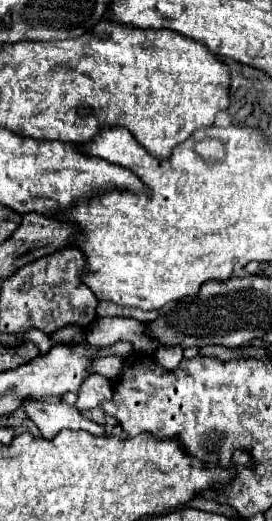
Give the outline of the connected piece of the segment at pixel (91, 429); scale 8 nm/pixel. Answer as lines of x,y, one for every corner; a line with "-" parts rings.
28,399
28,401
22,401
20,407
24,407
28,419
36,423
36,427
40,429
44,439
54,439
56,433
62,429
88,431
90,435
106,433
100,425
84,419
76,407
70,407
70,405
62,403
60,399
50,399
50,401

